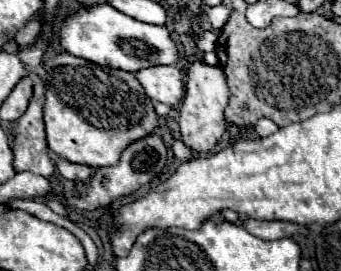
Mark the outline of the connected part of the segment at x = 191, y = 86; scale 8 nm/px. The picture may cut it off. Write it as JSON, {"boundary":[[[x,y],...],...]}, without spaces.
{"boundary":[[[195,60],[187,68],[187,84],[185,84],[185,100],[181,106],[181,138],[185,146],[189,146],[197,154],[207,154],[213,150],[217,140],[225,132],[225,118],[223,110],[229,102],[229,88],[225,82],[225,74],[219,66],[209,66],[201,60]]]}

